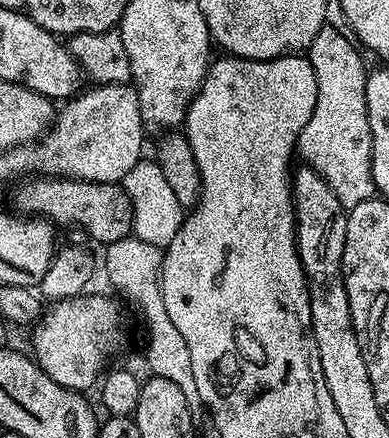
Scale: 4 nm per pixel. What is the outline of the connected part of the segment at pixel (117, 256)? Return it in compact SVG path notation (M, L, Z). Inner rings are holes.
M131 235L107 244L103 251L105 251L104 267L107 277L114 285L124 283L128 287L126 293L134 301L144 319L148 335L146 361L151 369L150 373L153 376L164 377L166 380L175 382L183 390L184 397L187 398L188 409L192 417L196 421L201 420L206 410L196 386L196 379L192 376L191 354L188 353L188 345L185 344L184 337L169 320L168 311L164 306L162 295L163 248Z

